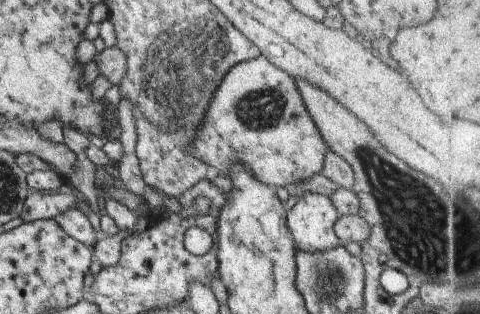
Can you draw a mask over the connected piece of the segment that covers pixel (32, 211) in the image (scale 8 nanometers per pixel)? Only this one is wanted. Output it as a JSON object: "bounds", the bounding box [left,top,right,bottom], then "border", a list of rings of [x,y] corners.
{"bounds":[20,191,78,223],"border":[[[42,191],[29,192],[25,196],[20,217],[24,223],[42,219],[52,219],[53,216],[65,213],[68,209],[75,207],[78,201],[70,194],[60,192],[43,193]]]}

